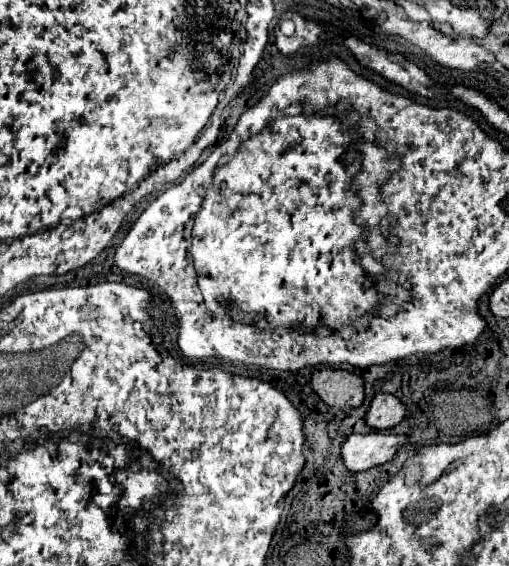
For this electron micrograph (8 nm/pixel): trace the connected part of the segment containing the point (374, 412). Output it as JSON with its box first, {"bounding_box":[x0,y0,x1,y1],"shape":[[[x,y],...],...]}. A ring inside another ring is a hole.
{"bounding_box":[365,392,407,430],"shape":[[[379,392],[373,396],[371,408],[369,408],[365,420],[375,430],[389,430],[389,428],[395,428],[397,424],[403,422],[405,412],[407,412],[407,408],[397,396],[387,394],[387,392]]]}

